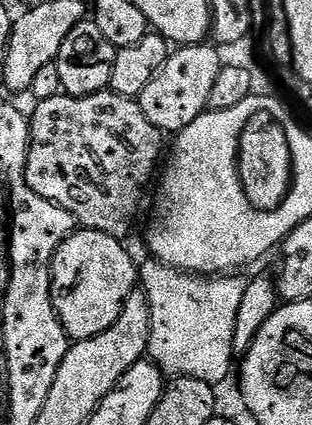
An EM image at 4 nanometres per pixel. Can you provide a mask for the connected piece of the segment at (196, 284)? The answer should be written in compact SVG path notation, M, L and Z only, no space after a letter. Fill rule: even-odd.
M148 260L149 262L141 262L139 266L139 286L145 291L149 307L151 308L151 336L149 337L149 354L154 359L162 360L161 358L186 358L189 361L189 366L185 366L179 370L180 377L194 378L195 380L203 380L210 384L218 384L229 373L234 373L235 370L235 355L233 353L233 337L235 336L235 316L239 312L239 303L243 301L243 292L245 291L246 283L232 282L232 277L229 276L183 276L180 270L173 270L169 266L164 266L163 263L156 260Z

